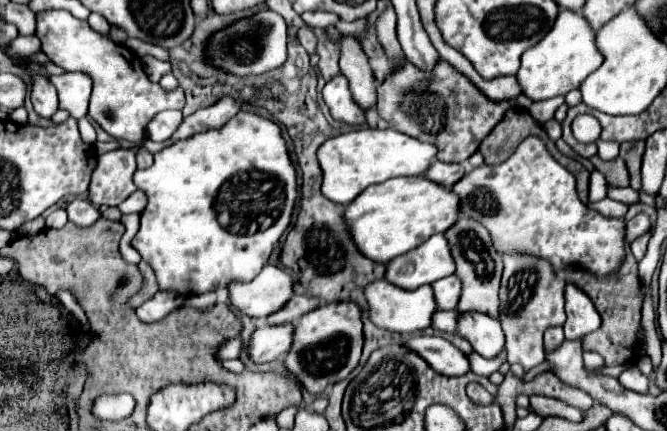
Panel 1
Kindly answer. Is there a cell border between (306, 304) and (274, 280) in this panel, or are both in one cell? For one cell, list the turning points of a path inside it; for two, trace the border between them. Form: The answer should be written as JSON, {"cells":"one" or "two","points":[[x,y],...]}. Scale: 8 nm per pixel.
{"cells":"two","points":[[263,321],[266,316],[283,308],[284,304],[293,295]]}

